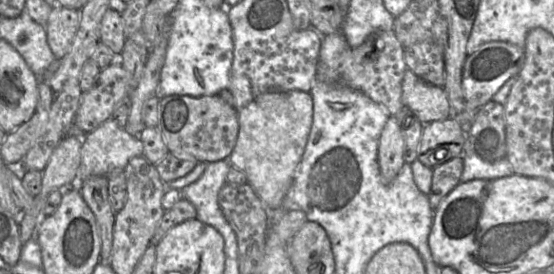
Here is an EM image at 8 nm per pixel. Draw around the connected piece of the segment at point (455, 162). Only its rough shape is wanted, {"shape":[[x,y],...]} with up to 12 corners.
{"shape":[[463,157],[433,169],[429,203],[435,211],[461,182]]}

